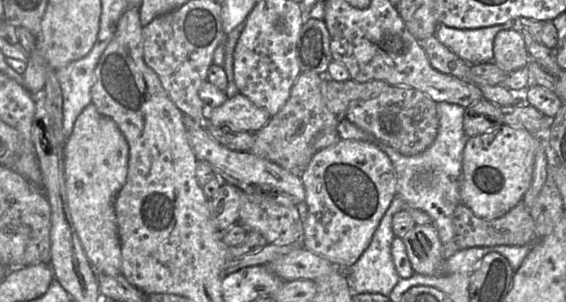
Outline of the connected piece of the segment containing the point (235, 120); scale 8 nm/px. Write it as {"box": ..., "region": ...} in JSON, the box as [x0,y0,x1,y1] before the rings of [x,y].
{"box":[206,93,271,133],"region":[[[238,93],[215,108],[206,122],[208,125],[228,125],[237,131],[255,133],[271,117],[265,109],[257,107],[246,96]]]}

